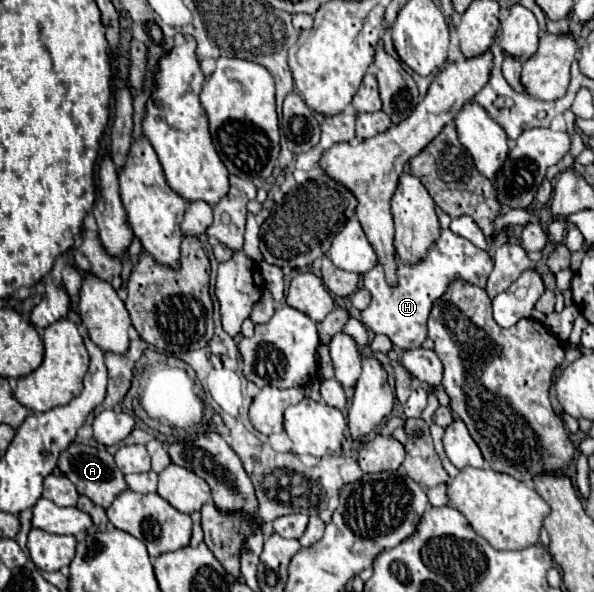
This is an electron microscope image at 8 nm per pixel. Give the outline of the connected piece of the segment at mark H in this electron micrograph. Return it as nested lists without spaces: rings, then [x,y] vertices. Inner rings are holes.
[[[443,230],[439,240],[427,250],[427,254],[417,264],[405,264],[395,256],[397,266],[397,284],[391,286],[385,280],[385,270],[381,264],[375,264],[369,272],[363,274],[361,286],[369,290],[371,304],[361,312],[361,322],[375,334],[387,334],[391,342],[401,350],[419,348],[427,338],[427,318],[433,304],[449,290],[455,280],[485,288],[487,276],[491,274],[493,262],[489,254],[469,240]]]

